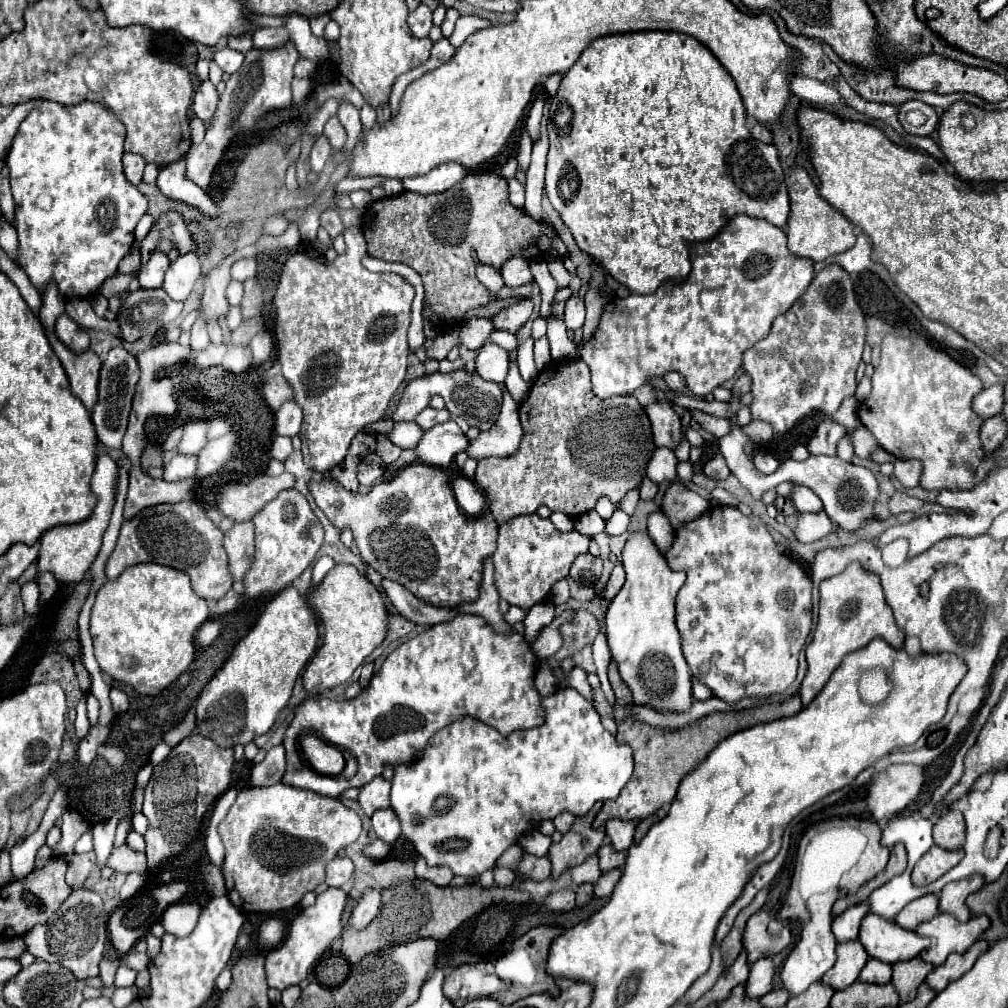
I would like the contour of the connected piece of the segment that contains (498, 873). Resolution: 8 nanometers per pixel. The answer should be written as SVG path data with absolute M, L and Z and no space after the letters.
M496 867L494 879L496 879L496 885L506 887L506 885L512 885L516 881L516 873L512 869L506 869L506 867Z

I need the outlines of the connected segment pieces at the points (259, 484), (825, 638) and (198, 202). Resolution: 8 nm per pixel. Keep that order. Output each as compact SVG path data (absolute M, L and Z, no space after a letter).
M282 473L278 477L258 475L248 485L228 483L216 497L216 509L222 517L232 521L246 521L256 515L268 501L274 499L282 489L294 487L294 477Z
M858 561L850 563L842 573L828 577L820 583L820 615L812 641L806 647L808 673L802 681L800 695L802 703L808 705L826 685L834 669L840 665L844 655L868 645L874 637L882 637L892 647L900 649L904 643L904 633L894 621L892 609L886 603L880 577L866 571Z
M180 159L174 165L170 163L168 167L160 169L156 185L168 199L178 201L178 203L186 203L190 207L196 207L206 217L216 219L220 215L220 209L214 205L210 195L206 191L202 191L196 183L186 179L186 161L184 159Z

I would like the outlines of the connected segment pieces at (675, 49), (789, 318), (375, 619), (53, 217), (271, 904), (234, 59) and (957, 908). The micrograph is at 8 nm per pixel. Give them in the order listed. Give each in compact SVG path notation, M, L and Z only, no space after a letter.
M636 31L636 33L620 33L594 39L578 57L574 67L564 75L562 85L552 99L550 117L548 117L548 163L546 163L546 195L552 201L554 209L560 213L566 227L572 231L578 247L588 253L596 263L600 263L618 283L624 283L632 293L654 293L666 281L684 281L690 273L690 245L708 241L718 235L726 223L742 213L748 217L766 219L776 227L784 227L790 213L788 187L784 181L784 169L780 165L778 149L774 145L760 143L750 139L750 131L746 129L746 111L742 99L730 79L728 71L710 55L702 43L694 37L674 31Z
M838 265L824 267L806 295L788 313L774 319L768 337L744 355L742 369L752 377L752 417L768 421L774 433L782 435L810 411L834 413L856 391L856 369L862 359L864 337L864 313L856 303L850 275Z
M334 565L318 589L310 589L308 601L322 613L326 635L324 647L308 663L302 679L310 693L320 693L346 683L358 665L384 641L388 633L388 607L376 585L372 585L356 567Z
M40 101L20 123L6 165L10 171L12 197L16 201L16 231L20 241L18 265L38 291L56 281L64 297L86 297L116 273L120 259L134 245L134 227L148 209L148 199L128 183L122 173L126 129L122 121L98 101L62 105Z
M284 783L268 787L242 789L228 817L220 823L220 837L226 849L222 873L226 879L226 895L244 913L274 913L300 903L304 893L314 891L324 881L324 867L340 849L352 845L362 831L360 817L344 807L340 799L324 797L306 789Z
M220 49L214 55L214 61L218 63L218 67L226 73L236 73L244 61L244 55L240 51L232 51L232 49Z
M970 875L960 881L948 883L940 893L940 911L950 911L958 917L958 921L970 919L970 909L966 907L966 897L972 891L978 891L984 885L982 875Z

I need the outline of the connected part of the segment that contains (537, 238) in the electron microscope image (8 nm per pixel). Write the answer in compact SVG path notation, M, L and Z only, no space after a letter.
M496 171L490 173L470 173L462 183L450 187L442 193L418 195L404 191L396 197L386 197L374 201L370 209L364 213L362 231L368 243L368 255L382 261L396 261L412 267L422 277L426 289L428 307L444 321L452 325L452 321L460 321L466 311L486 305L490 299L490 291L476 279L476 265L492 265L500 269L506 259L520 255L524 259L544 257L550 249L558 249L566 253L564 243L558 239L554 229L546 223L532 219L524 209L510 205L508 201L508 183Z

